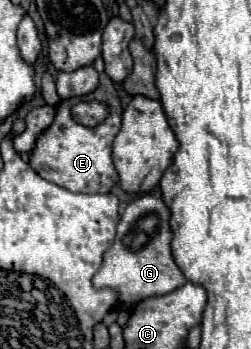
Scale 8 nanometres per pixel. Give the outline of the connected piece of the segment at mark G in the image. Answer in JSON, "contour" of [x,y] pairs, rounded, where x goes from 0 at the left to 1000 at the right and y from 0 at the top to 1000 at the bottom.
{"contour":[[[570,559],[506,587],[490,622],[466,645],[466,679],[450,702],[410,731],[410,759],[371,794],[371,817],[386,828],[442,822],[474,834],[474,862],[522,874],[578,851],[657,845],[721,822],[745,799],[721,771],[697,759],[681,731],[681,656],[673,656],[681,605],[665,587],[618,559]]]}

